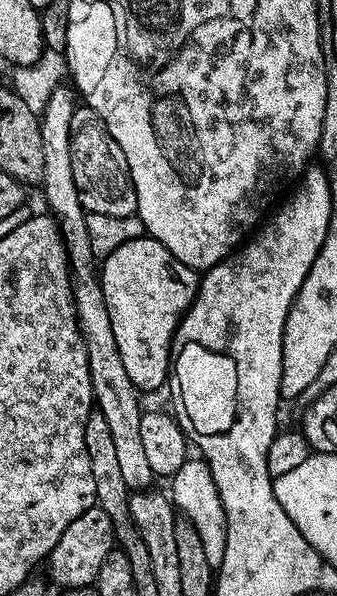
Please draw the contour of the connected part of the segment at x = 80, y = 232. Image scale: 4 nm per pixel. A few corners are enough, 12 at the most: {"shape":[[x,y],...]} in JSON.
{"shape":[[75,92],[40,122],[49,214],[66,243],[96,409],[127,487],[146,489],[140,392],[120,361],[72,177]]}

